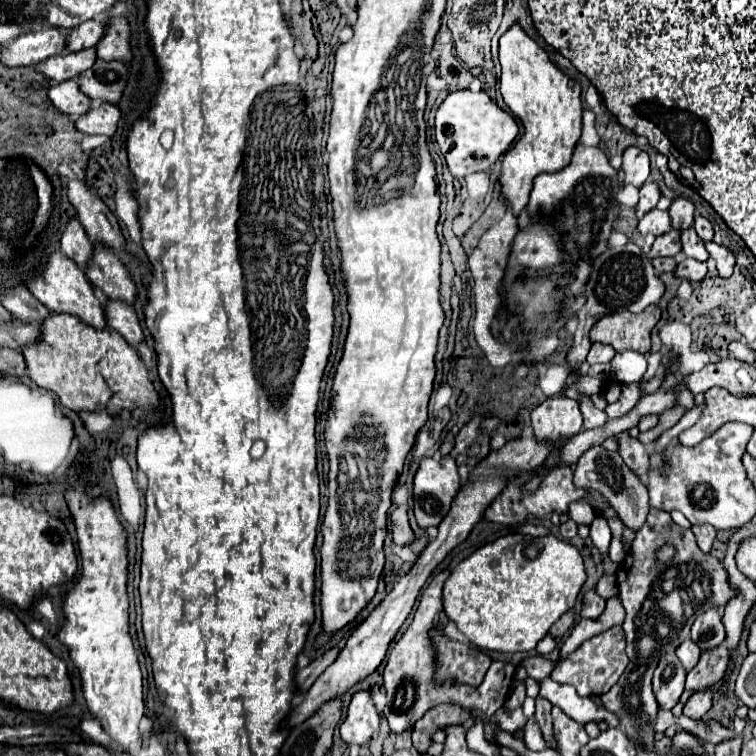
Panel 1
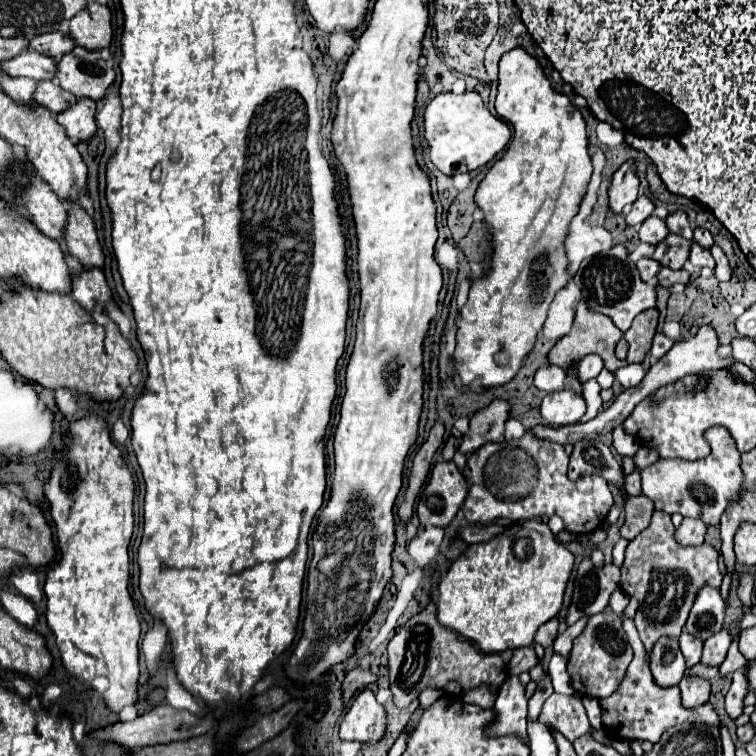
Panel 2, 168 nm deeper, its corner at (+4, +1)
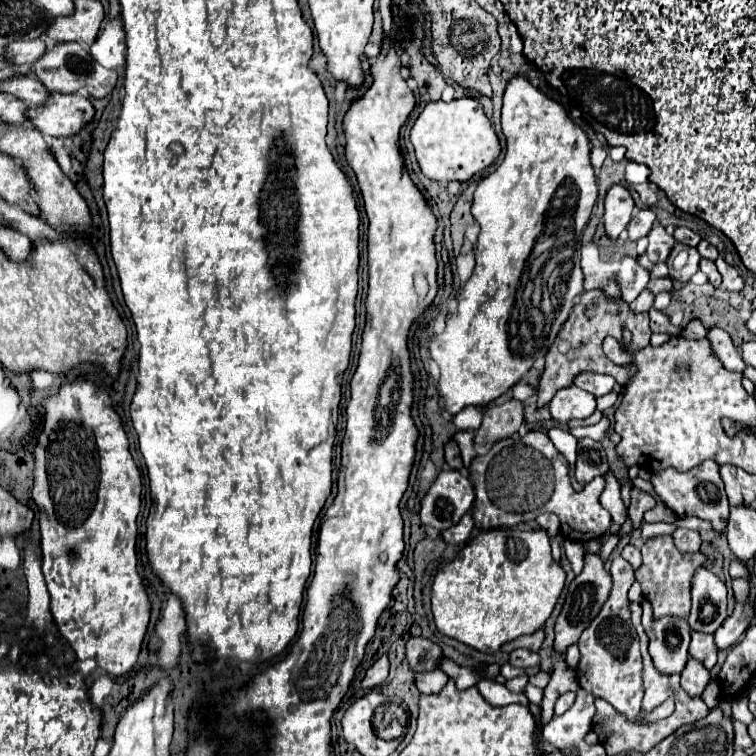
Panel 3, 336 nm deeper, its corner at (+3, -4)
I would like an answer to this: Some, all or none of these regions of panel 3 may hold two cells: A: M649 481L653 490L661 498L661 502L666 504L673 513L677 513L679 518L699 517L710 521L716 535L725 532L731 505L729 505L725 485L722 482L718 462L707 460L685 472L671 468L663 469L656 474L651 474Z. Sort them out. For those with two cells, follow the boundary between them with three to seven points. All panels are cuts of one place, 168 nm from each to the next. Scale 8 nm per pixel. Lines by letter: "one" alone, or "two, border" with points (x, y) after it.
A: one

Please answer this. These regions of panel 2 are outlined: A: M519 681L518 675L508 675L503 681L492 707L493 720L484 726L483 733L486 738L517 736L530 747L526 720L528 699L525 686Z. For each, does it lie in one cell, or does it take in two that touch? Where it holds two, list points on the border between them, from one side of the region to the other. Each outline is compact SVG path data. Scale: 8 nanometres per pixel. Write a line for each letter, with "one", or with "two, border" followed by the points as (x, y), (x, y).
A: one

